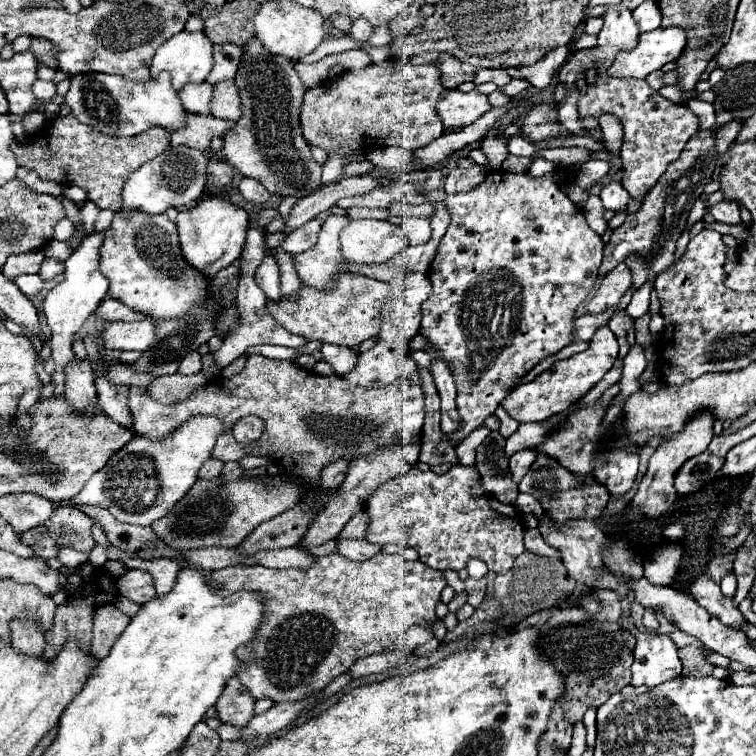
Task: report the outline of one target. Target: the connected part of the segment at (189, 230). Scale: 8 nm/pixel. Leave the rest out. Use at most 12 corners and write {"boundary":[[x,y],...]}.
{"boundary":[[202,198],[178,214],[184,258],[214,276],[240,256],[248,212]]}

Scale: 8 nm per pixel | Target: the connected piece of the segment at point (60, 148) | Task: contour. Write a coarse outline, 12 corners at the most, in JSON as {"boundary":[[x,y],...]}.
{"boundary":[[68,114],[26,144],[18,166],[122,206],[126,178],[170,146],[152,126],[106,136]]}

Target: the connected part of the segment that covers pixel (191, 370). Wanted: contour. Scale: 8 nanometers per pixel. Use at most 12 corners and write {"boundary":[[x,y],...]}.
{"boundary":[[198,352],[182,358],[178,374],[198,374],[202,360]]}

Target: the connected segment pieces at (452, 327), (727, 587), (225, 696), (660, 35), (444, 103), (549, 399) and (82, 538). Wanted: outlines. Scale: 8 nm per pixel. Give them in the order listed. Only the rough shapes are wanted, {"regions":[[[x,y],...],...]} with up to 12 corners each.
{"regions":[[[564,170],[448,194],[420,332],[470,436],[568,346],[602,238]],[[732,570],[722,578],[720,588],[724,598],[736,592],[736,578]],[[232,678],[216,702],[218,718],[244,728],[256,698]],[[656,28],[622,50],[606,74],[646,78],[684,50],[680,28]],[[446,90],[436,104],[448,130],[474,124],[492,106],[484,94]],[[600,326],[588,348],[554,362],[502,402],[516,422],[564,412],[616,362]],[[58,506],[46,534],[60,546],[92,550],[92,520],[76,506]]]}

